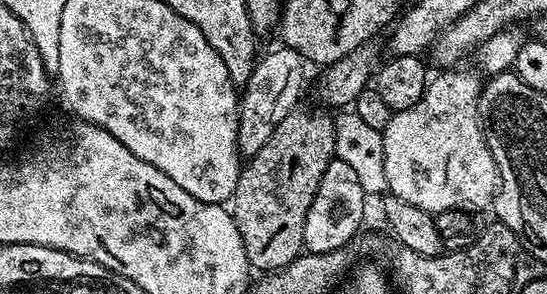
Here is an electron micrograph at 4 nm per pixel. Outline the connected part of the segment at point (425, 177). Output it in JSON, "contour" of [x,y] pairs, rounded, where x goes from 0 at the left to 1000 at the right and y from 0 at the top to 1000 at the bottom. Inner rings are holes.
{"contour":[[[804,241],[804,248],[784,272],[782,289],[775,299],[771,337],[764,337],[764,350],[757,350],[757,364],[742,364],[740,371],[726,371],[717,388],[713,418],[706,418],[700,439],[700,466],[704,486],[704,595],[709,626],[707,653],[715,667],[728,677],[742,677],[742,690],[757,690],[757,704],[771,704],[771,718],[792,731],[803,731],[823,718],[824,711],[845,711],[865,731],[876,728],[876,711],[885,711],[901,694],[907,680],[907,633],[914,622],[914,599],[907,578],[903,554],[903,527],[896,527],[896,500],[885,469],[885,449],[878,429],[878,395],[874,391],[874,337],[881,299],[881,262],[876,245],[865,248],[826,248],[834,241]]]}

